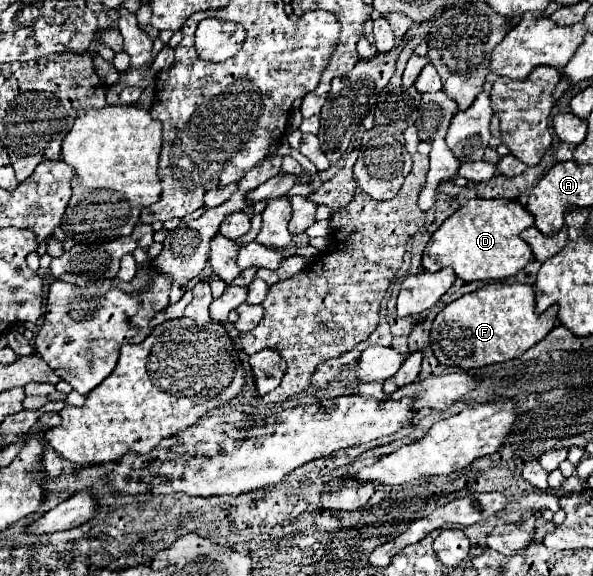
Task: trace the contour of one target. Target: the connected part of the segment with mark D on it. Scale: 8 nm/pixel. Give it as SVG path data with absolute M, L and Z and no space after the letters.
M473 198L433 232L423 252L423 268L437 272L449 266L463 282L515 276L533 258L529 244L519 238L529 226L533 226L533 216L519 202L505 198Z

